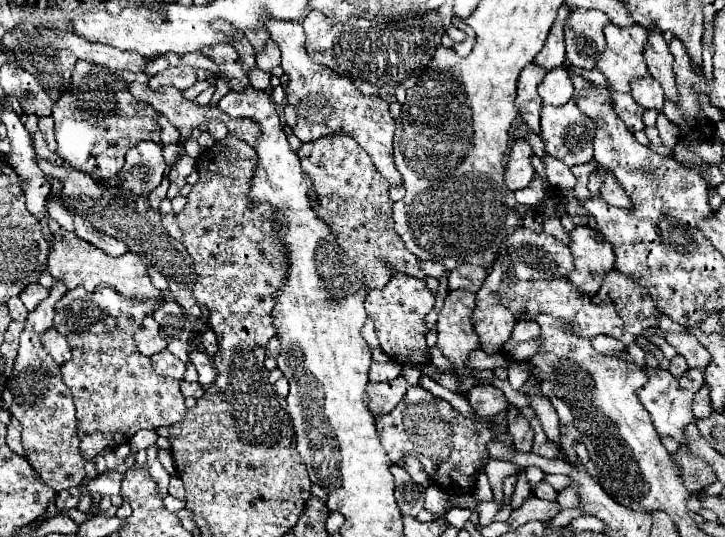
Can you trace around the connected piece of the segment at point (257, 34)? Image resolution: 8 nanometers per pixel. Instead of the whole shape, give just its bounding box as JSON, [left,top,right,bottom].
[246,29,268,51]

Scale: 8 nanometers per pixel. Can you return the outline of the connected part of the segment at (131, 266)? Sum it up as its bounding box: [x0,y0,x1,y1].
[48,229,164,305]

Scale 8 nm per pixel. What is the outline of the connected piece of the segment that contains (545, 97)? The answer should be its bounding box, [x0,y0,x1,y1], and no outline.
[538,67,574,105]

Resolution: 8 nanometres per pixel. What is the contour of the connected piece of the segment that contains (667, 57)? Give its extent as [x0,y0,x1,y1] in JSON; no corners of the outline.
[646,29,678,101]

